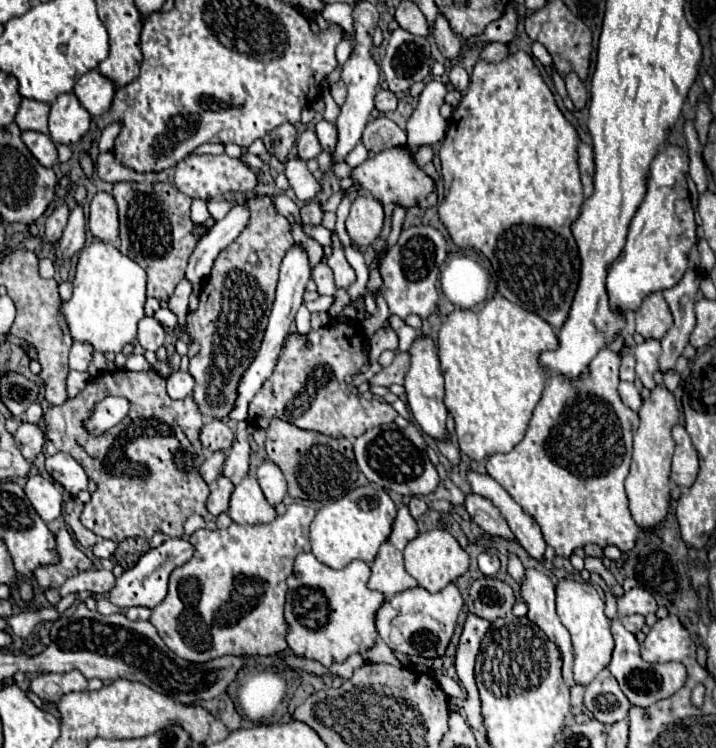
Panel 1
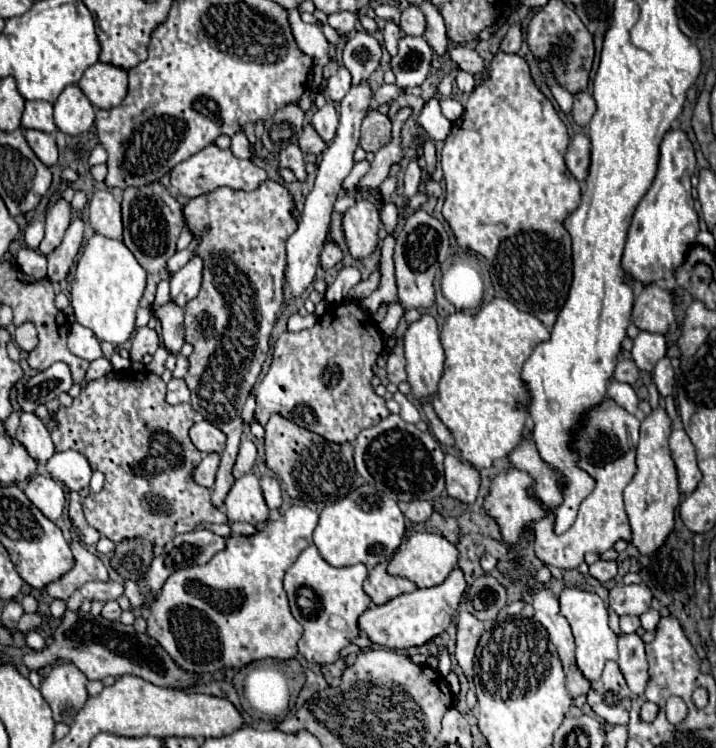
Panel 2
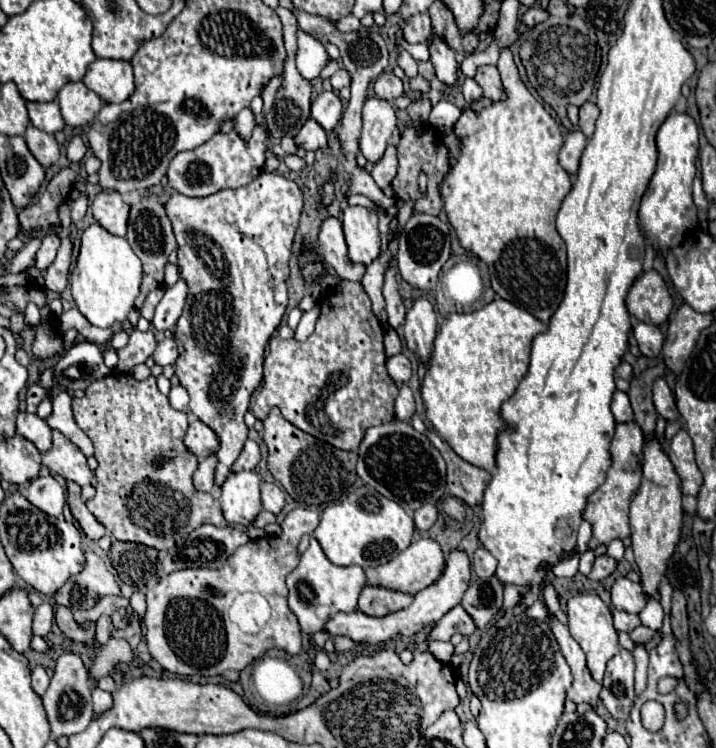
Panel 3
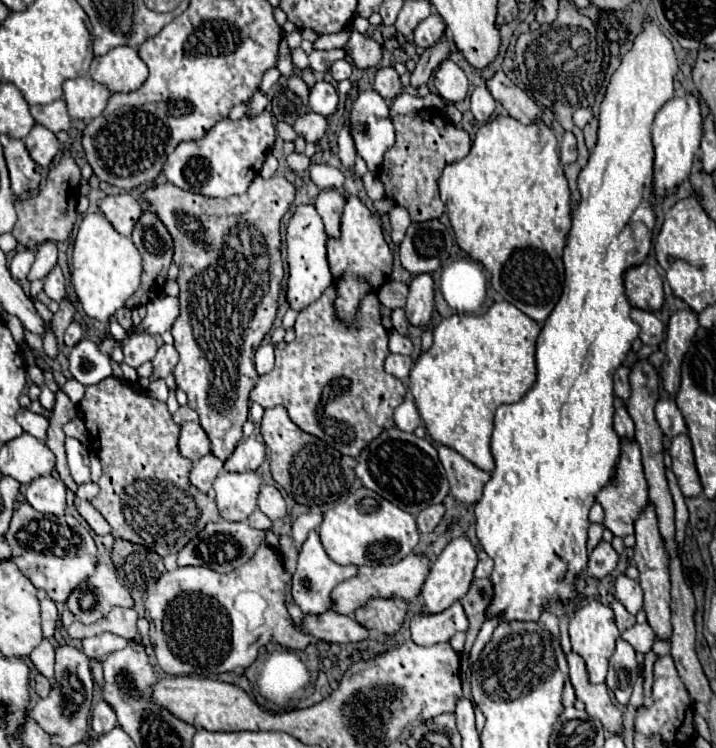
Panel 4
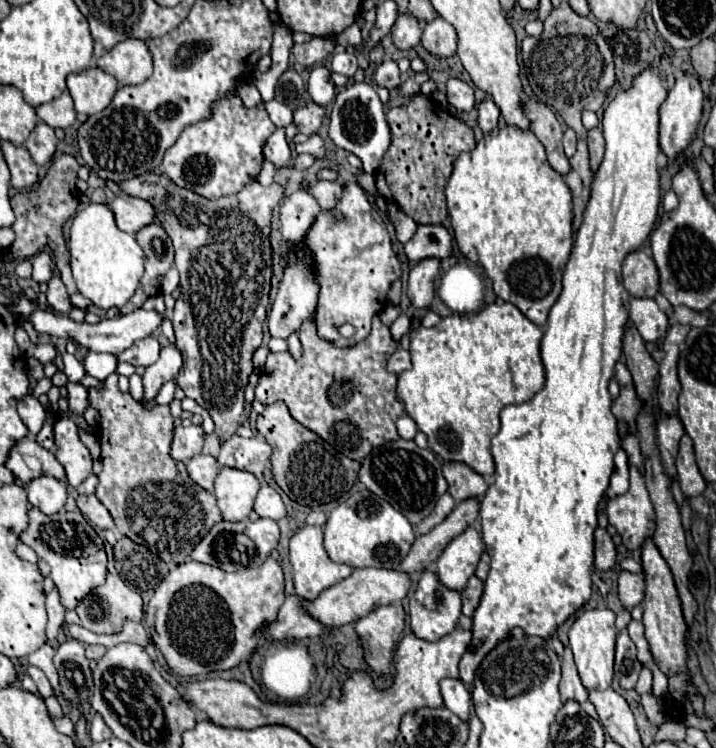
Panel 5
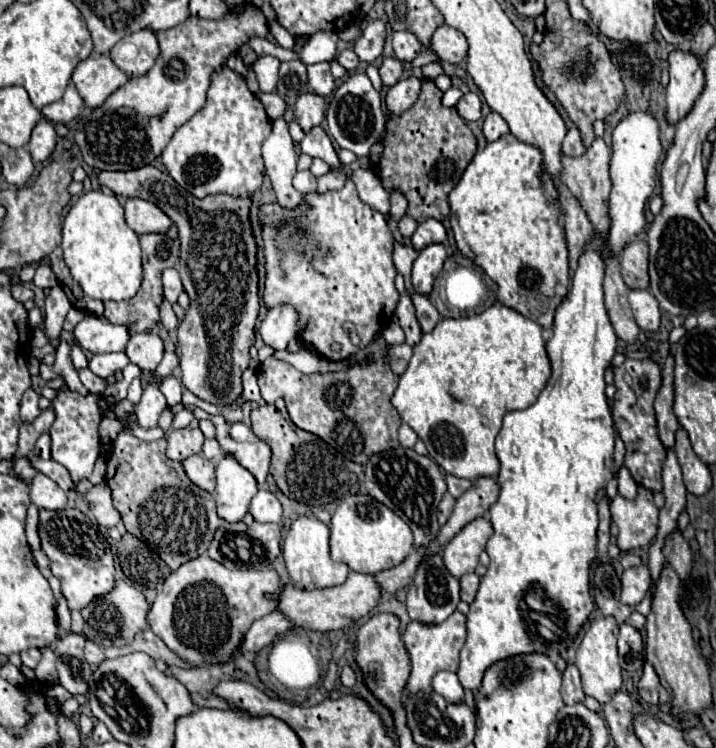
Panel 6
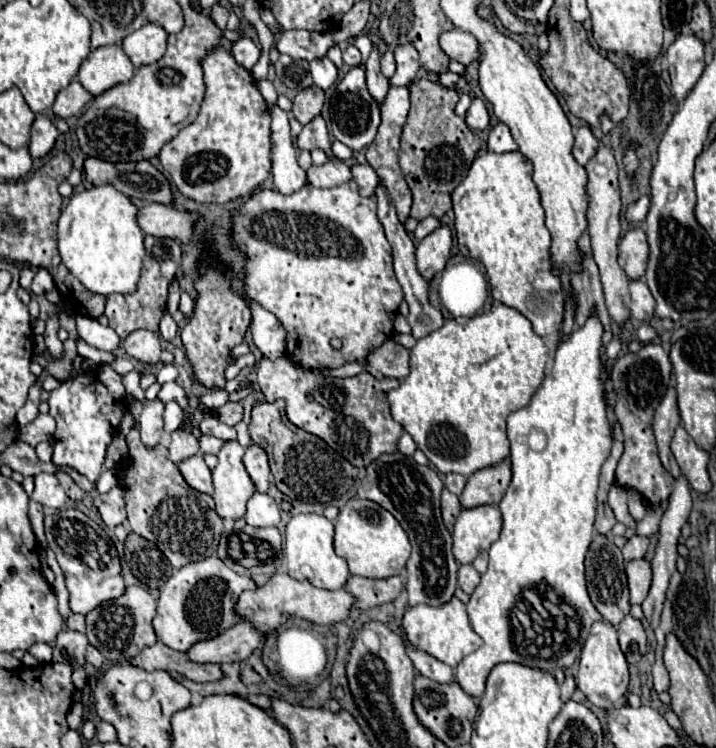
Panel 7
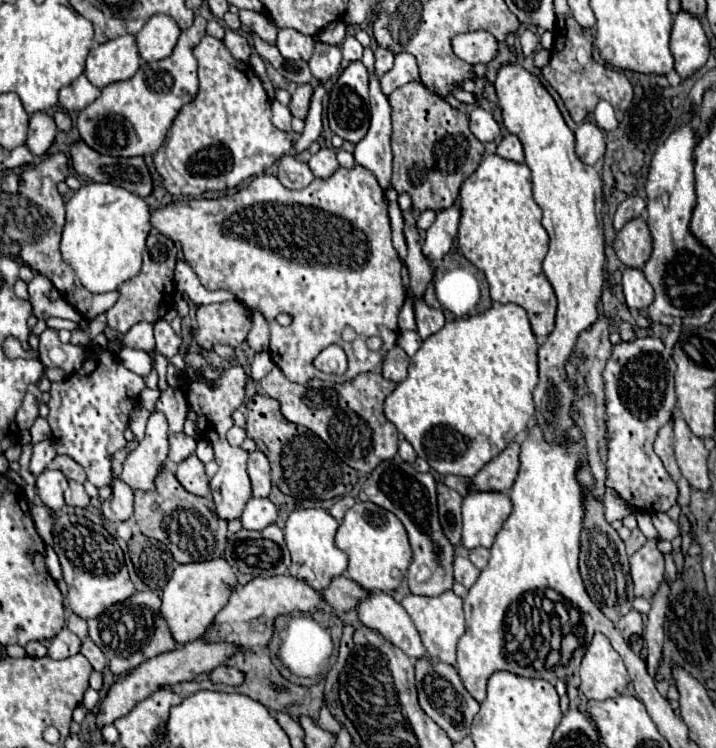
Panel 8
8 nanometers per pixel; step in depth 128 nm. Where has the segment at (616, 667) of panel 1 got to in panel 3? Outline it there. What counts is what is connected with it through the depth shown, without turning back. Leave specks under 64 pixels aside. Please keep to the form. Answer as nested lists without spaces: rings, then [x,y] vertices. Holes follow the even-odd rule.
[[[634,644],[632,650],[634,656],[634,664],[636,664],[636,694],[642,694],[646,690],[646,670],[648,670],[648,652],[644,648],[644,644]]]

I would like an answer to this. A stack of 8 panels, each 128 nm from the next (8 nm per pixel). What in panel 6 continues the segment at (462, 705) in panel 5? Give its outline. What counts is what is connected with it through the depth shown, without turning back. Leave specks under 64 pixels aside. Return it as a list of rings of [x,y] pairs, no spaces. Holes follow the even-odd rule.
[[[446,670],[438,672],[432,680],[432,686],[434,686],[434,692],[438,692],[440,696],[444,696],[454,704],[464,700],[464,688],[458,682],[458,676],[454,672],[446,672]]]

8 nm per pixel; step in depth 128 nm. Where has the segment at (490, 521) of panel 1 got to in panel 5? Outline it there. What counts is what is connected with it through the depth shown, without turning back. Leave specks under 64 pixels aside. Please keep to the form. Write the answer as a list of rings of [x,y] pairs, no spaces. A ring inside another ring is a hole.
[[[444,462],[444,478],[450,484],[450,494],[456,502],[464,502],[470,498],[482,498],[486,494],[486,480],[474,472],[470,466],[462,462]]]

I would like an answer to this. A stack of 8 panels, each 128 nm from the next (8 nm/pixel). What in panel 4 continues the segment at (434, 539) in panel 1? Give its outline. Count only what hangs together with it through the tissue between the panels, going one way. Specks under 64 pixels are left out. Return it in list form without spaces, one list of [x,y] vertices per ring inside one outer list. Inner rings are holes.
[[[410,554],[390,566],[376,566],[376,568],[362,566],[354,578],[350,578],[334,588],[334,592],[332,592],[334,610],[340,614],[352,614],[356,608],[366,604],[370,598],[378,598],[378,596],[380,598],[412,600],[420,594],[428,572],[430,572],[430,558],[426,554]]]

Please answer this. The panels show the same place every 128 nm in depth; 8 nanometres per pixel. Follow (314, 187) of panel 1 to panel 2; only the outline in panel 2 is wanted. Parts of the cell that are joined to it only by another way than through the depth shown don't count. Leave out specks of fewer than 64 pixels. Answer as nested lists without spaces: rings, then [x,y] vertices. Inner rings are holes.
[[[290,144],[288,148],[284,148],[278,156],[280,168],[288,168],[294,172],[298,182],[306,182],[308,174],[306,174],[306,162],[304,162],[304,154],[296,144]]]

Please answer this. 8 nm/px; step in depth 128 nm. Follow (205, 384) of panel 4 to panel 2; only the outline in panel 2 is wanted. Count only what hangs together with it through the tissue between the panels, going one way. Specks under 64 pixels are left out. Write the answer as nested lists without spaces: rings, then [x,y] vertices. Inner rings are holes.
[[[266,180],[260,188],[252,192],[218,188],[210,194],[192,198],[184,206],[186,224],[192,228],[194,234],[202,236],[202,242],[196,254],[204,260],[204,280],[202,280],[200,294],[186,304],[186,320],[184,320],[186,342],[194,346],[194,352],[188,358],[190,370],[184,376],[184,380],[192,390],[192,400],[190,400],[192,408],[228,436],[226,450],[222,452],[220,468],[216,474],[216,484],[212,488],[212,504],[216,508],[224,504],[226,494],[234,484],[232,466],[244,432],[244,422],[240,418],[240,412],[260,376],[260,368],[268,354],[268,340],[270,340],[274,322],[282,310],[286,240],[296,230],[296,220],[290,214],[292,208],[294,208],[294,198],[290,196],[290,192],[282,184],[272,180]]]

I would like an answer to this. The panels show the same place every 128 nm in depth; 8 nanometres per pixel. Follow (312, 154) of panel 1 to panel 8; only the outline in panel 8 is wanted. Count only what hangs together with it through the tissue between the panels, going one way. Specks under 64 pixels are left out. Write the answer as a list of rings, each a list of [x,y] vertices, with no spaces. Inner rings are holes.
[[[302,84],[296,88],[296,92],[292,94],[292,102],[290,102],[290,112],[292,116],[304,120],[306,114],[308,114],[308,108],[310,108],[310,98],[314,94],[314,88],[312,84]]]

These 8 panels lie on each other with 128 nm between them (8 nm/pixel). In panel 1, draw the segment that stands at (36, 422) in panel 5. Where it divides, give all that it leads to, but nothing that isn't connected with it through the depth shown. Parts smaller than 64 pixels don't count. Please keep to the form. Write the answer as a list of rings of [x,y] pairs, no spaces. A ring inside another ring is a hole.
[[[26,420],[20,424],[18,432],[14,434],[14,440],[16,440],[16,444],[18,444],[22,456],[24,456],[28,462],[32,462],[32,460],[44,450],[44,446],[46,446],[46,436],[44,436],[44,432],[42,432],[36,424],[30,424],[30,422],[26,422]]]

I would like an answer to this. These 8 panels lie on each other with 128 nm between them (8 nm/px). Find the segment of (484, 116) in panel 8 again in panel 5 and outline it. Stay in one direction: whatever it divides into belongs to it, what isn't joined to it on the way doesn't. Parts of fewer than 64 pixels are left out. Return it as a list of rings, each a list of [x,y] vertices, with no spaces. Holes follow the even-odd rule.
[[[448,78],[446,98],[456,110],[472,110],[474,108],[474,90],[460,78]]]

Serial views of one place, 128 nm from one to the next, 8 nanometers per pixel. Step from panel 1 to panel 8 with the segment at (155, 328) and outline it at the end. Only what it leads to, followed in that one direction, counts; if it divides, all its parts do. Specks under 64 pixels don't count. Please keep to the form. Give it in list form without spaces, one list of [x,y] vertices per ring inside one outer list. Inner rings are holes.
[[[138,322],[134,324],[128,334],[124,334],[124,346],[126,348],[136,348],[144,352],[154,350],[154,334],[152,334],[152,324],[150,322]]]

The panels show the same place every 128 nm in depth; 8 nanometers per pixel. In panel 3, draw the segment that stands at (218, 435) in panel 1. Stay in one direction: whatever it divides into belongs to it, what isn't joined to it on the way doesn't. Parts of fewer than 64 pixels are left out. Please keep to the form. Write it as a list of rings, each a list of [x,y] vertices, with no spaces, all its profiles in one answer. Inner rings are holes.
[[[198,418],[190,422],[190,428],[188,428],[186,438],[184,438],[184,444],[188,446],[190,452],[196,454],[198,460],[204,460],[206,456],[216,454],[218,448],[220,448],[218,436],[204,422],[200,422]]]

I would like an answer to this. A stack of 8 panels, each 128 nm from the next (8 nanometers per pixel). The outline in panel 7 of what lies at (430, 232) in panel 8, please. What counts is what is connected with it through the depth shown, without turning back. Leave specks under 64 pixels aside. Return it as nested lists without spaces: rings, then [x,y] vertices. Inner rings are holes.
[[[440,226],[430,236],[418,242],[416,264],[424,280],[430,282],[438,270],[444,270],[444,264],[450,256],[450,248],[452,248],[452,232],[448,226]]]

